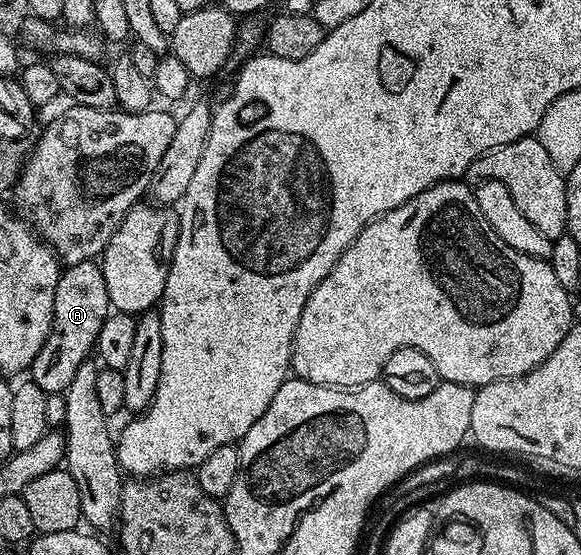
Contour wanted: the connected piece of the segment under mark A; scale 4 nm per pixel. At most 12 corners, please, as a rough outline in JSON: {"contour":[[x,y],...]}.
{"contour":[[98,262],[60,274],[30,382],[66,391],[112,310]]}

